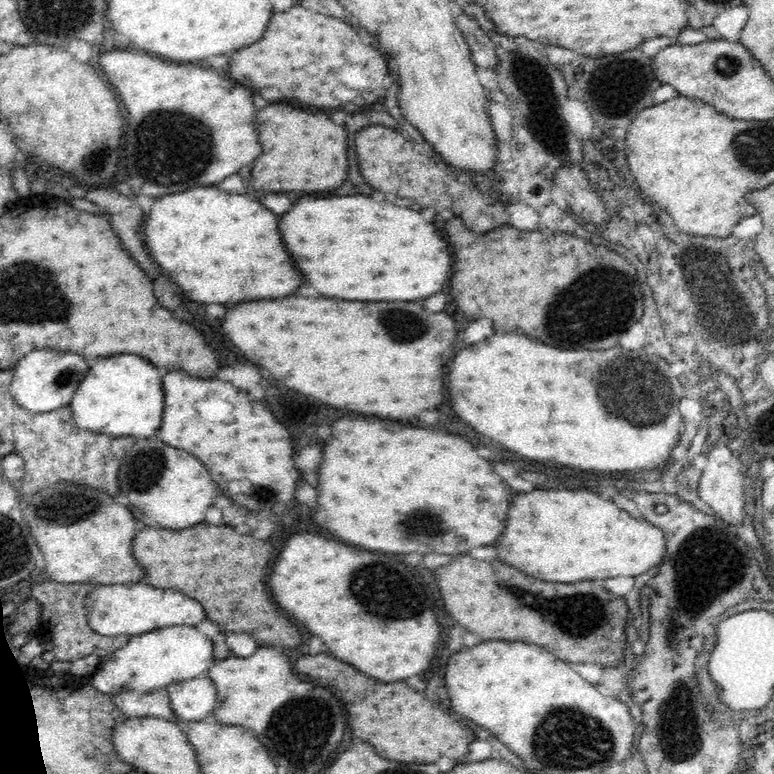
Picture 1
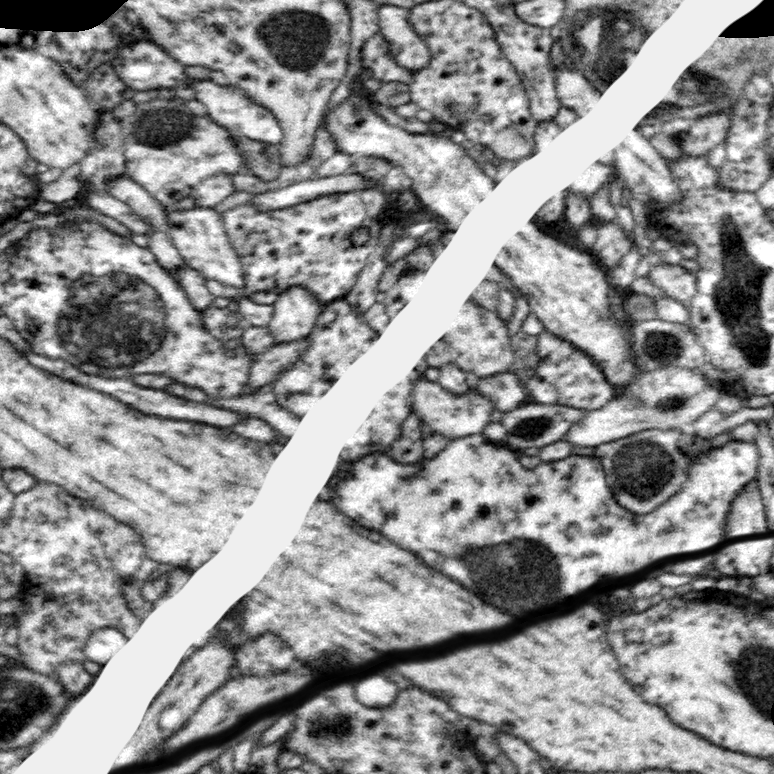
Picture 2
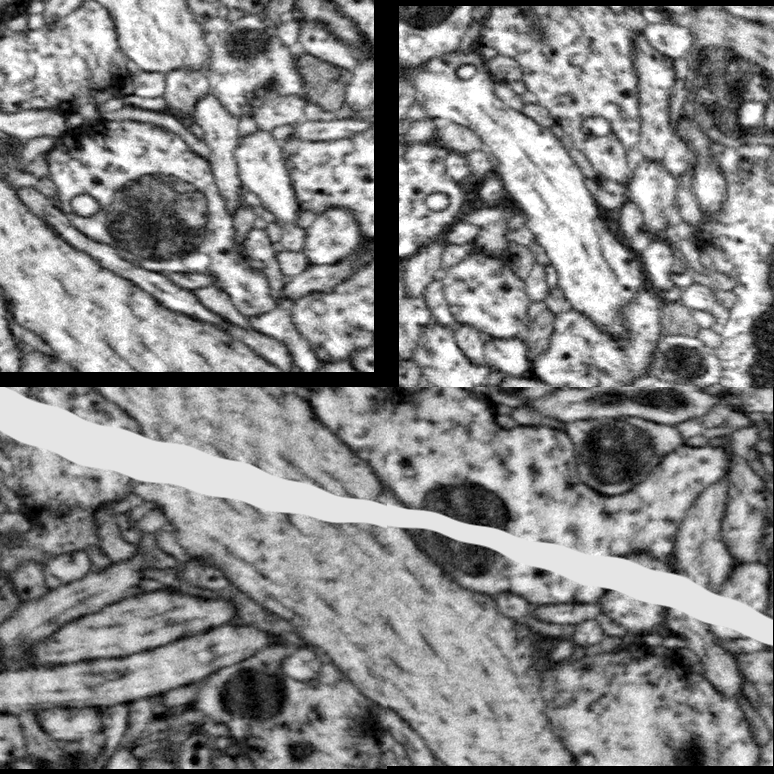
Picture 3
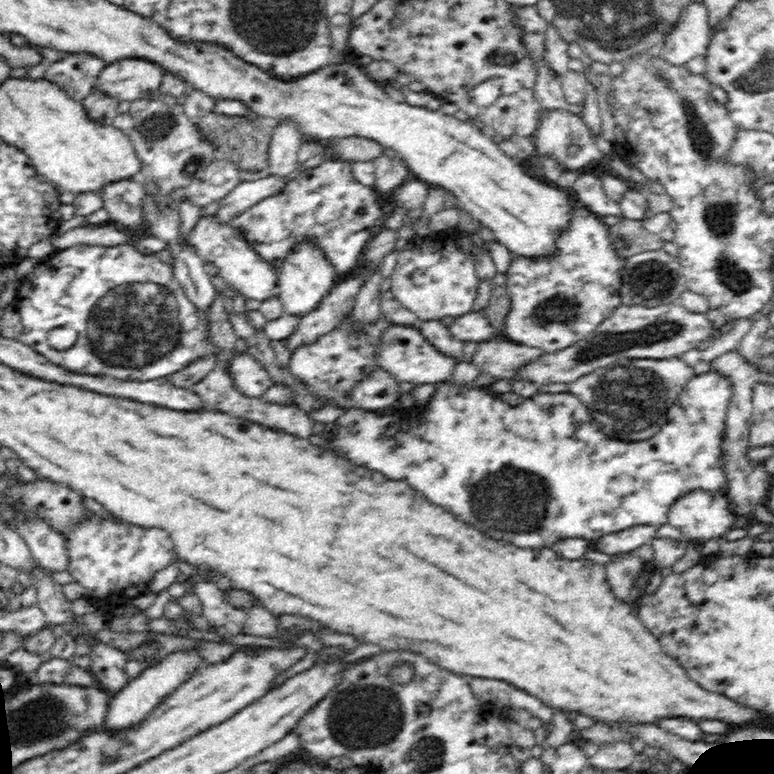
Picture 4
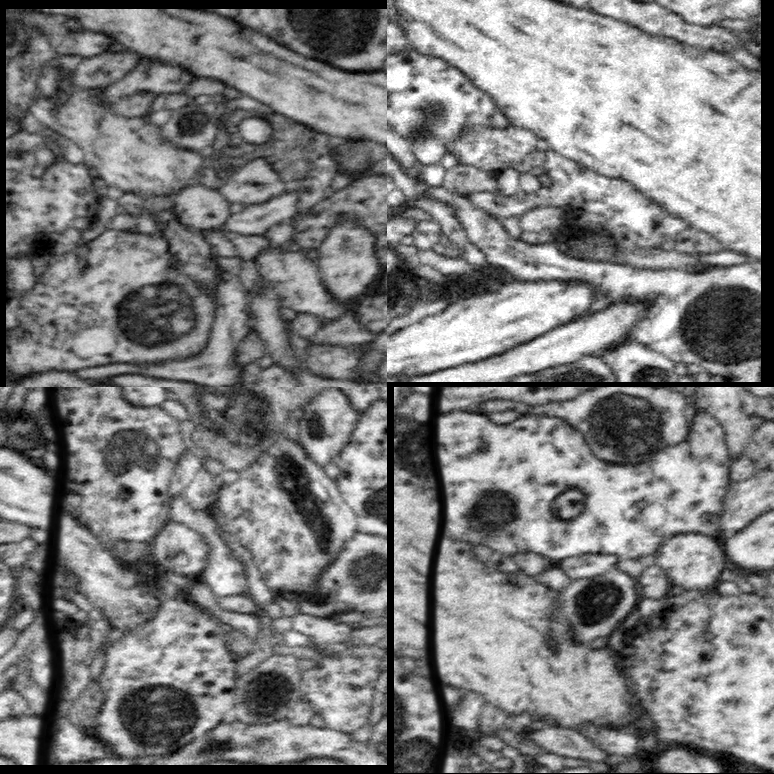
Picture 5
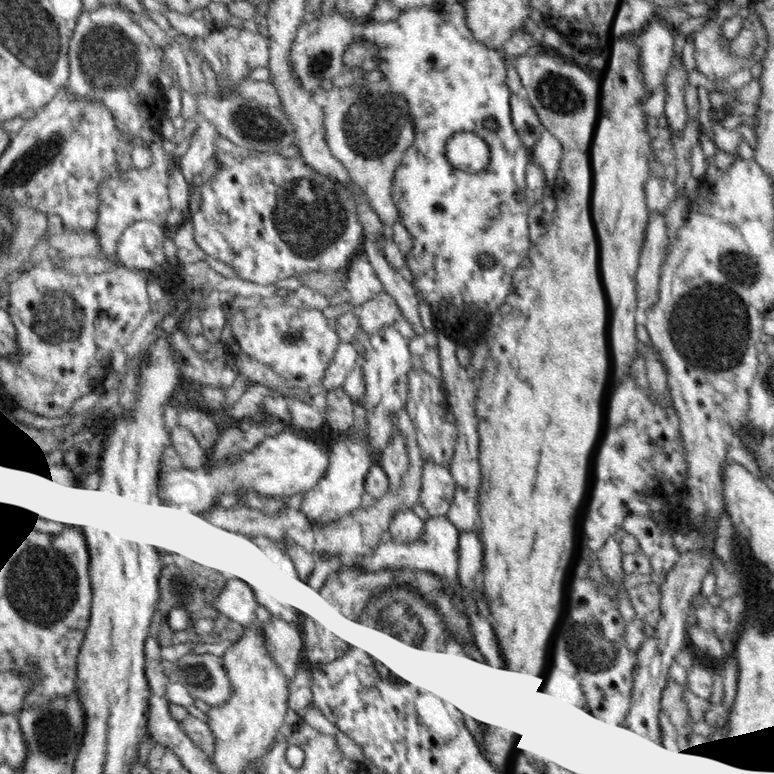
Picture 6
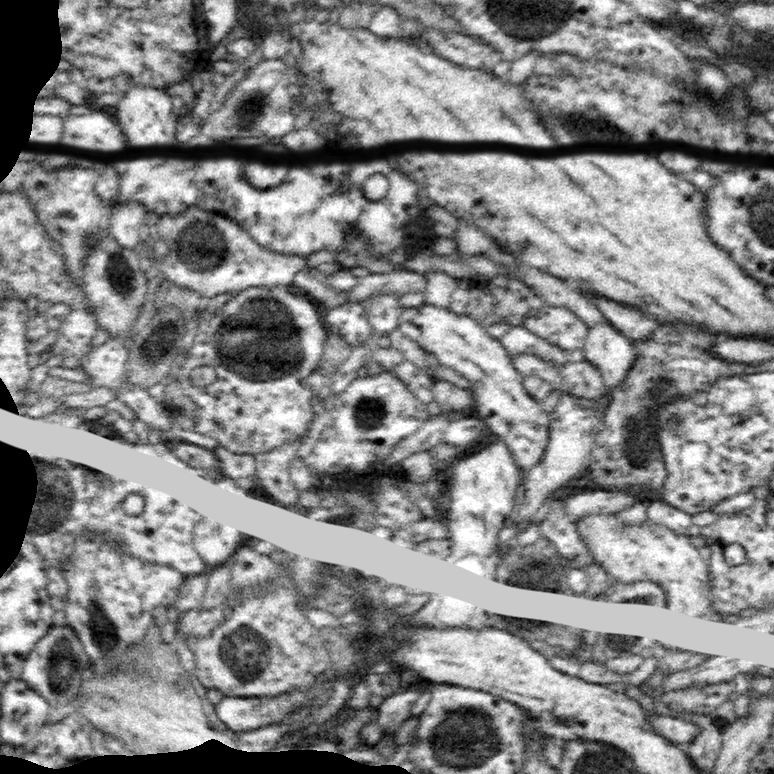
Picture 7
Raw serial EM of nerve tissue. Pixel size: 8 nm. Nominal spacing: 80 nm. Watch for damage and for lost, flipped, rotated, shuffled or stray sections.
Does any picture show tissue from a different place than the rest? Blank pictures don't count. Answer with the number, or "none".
1

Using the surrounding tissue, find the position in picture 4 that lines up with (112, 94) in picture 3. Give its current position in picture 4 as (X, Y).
(48, 220)

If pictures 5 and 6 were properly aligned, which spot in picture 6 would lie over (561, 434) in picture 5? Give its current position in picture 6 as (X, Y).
(399, 182)

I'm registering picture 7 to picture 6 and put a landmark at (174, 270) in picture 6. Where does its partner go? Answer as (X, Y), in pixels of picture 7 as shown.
(257, 490)

